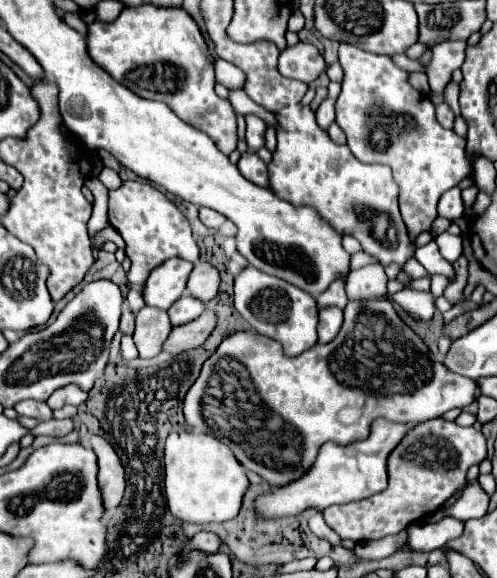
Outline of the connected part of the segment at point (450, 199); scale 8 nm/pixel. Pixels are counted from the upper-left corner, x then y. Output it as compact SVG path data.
M452 187L450 191L446 191L440 197L440 201L438 201L438 215L454 221L454 219L460 219L462 213L464 213L464 207L462 207L462 199L460 199L460 189Z

